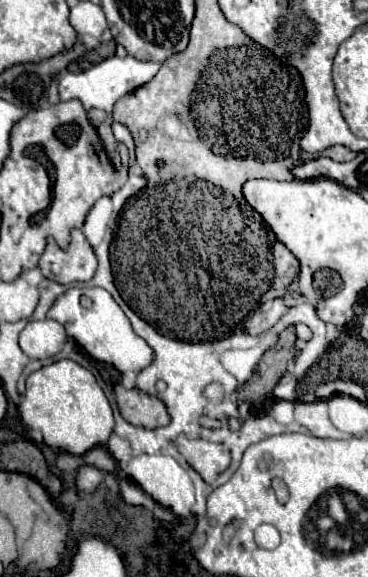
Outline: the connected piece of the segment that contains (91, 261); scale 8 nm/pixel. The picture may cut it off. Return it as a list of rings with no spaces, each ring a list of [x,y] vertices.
[[[74,228],[70,234],[72,240],[68,248],[60,248],[52,238],[48,238],[44,254],[38,262],[44,278],[56,280],[60,284],[72,284],[86,282],[94,276],[98,260],[90,242],[78,228]]]

